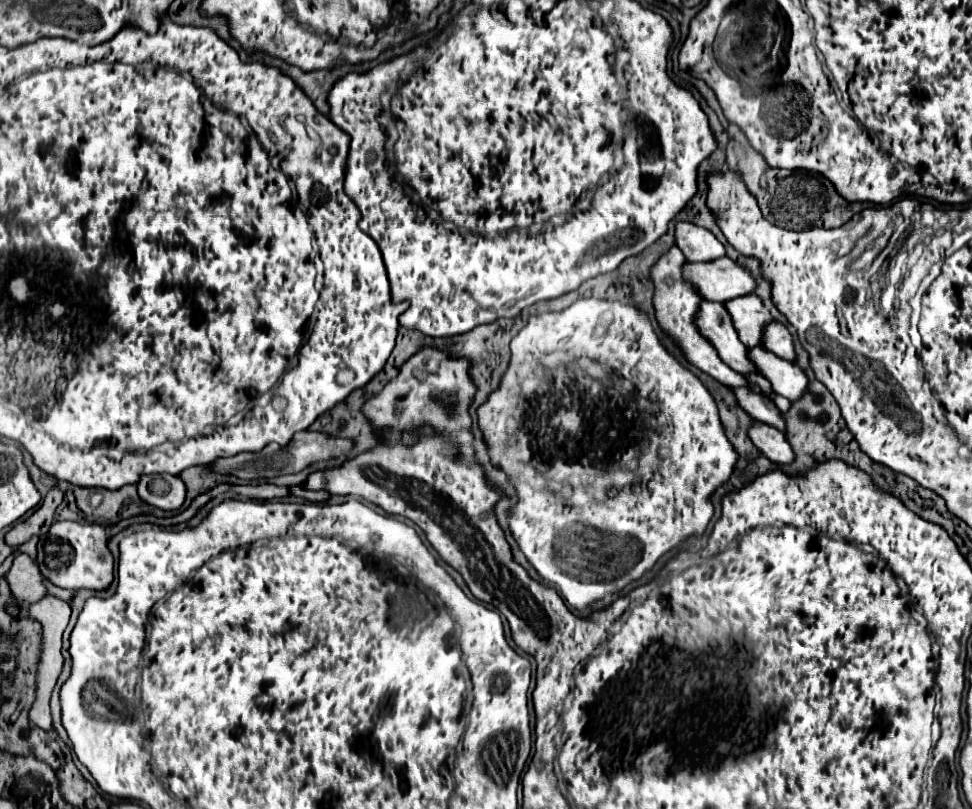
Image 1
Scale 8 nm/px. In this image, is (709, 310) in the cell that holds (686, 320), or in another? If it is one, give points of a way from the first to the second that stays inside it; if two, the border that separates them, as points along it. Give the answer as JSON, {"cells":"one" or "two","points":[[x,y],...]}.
{"cells":"two","points":[[705,300],[700,305],[700,314],[696,319],[696,323],[699,325],[700,333],[703,333],[704,337],[716,347],[720,359],[725,363]]}

